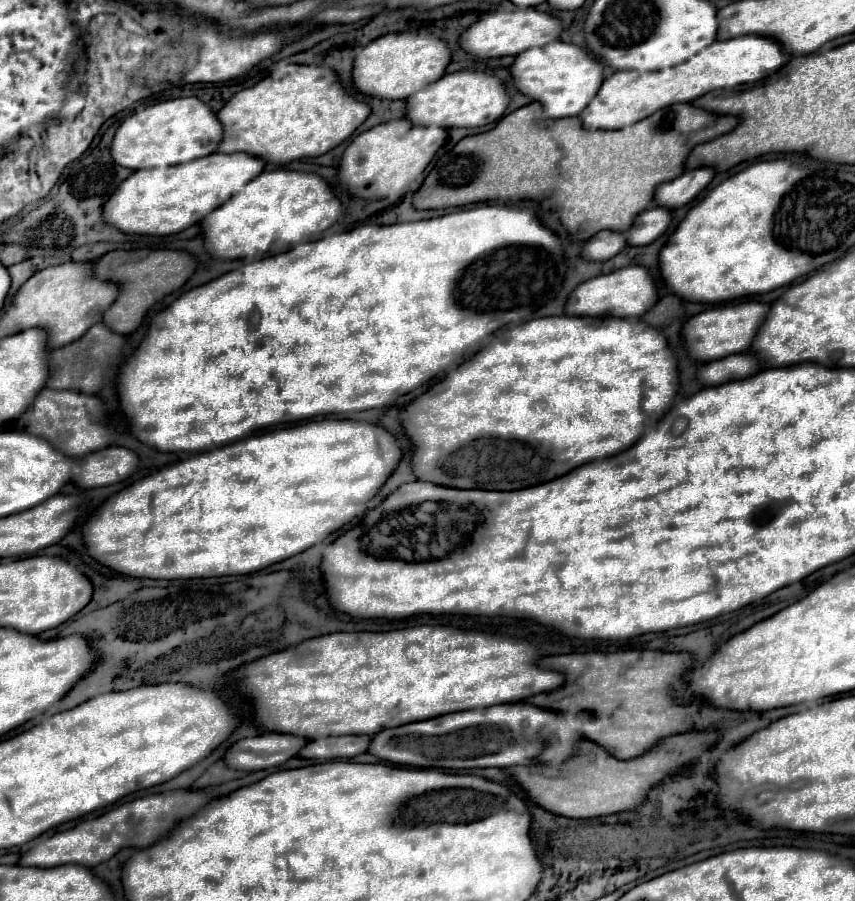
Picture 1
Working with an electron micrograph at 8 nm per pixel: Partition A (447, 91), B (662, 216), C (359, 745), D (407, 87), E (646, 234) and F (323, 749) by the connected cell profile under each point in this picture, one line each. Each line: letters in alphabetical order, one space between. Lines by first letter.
A
B E
C F
D

